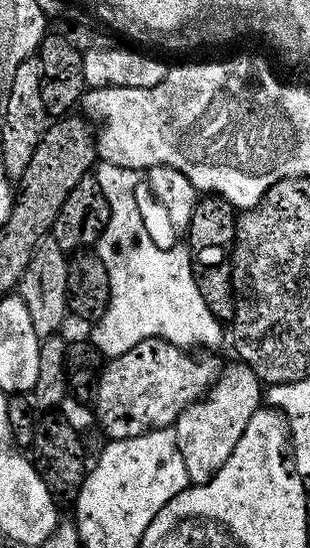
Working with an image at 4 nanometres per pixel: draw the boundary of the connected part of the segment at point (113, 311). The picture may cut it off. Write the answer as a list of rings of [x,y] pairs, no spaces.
[[[100,162],[95,165],[94,175],[98,186],[102,186],[102,194],[106,194],[110,218],[94,248],[96,255],[101,256],[108,267],[108,309],[91,325],[92,345],[104,358],[122,354],[130,350],[130,346],[155,336],[185,350],[193,350],[199,344],[204,348],[218,347],[222,324],[214,318],[214,314],[210,314],[206,302],[202,302],[202,294],[198,294],[198,286],[192,273],[192,257],[188,255],[187,247],[164,248],[160,252],[159,246],[152,241],[152,236],[144,225],[144,216],[140,213],[139,202],[136,201],[137,169]]]

